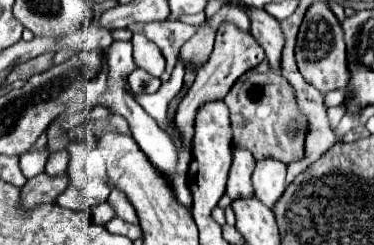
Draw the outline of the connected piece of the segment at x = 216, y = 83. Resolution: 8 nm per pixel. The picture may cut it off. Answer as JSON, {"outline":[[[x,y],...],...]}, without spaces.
{"outline":[[[221,23],[219,31],[217,31],[217,39],[215,39],[215,49],[209,57],[209,61],[199,69],[197,79],[193,83],[193,87],[189,89],[189,93],[183,97],[177,115],[175,115],[175,127],[181,135],[183,141],[183,149],[191,151],[191,141],[193,141],[193,125],[195,125],[195,113],[199,111],[201,105],[209,103],[209,101],[219,101],[223,99],[231,85],[249,69],[253,69],[255,65],[259,65],[265,59],[263,47],[253,39],[253,35],[249,31],[241,31],[235,23]]]}

